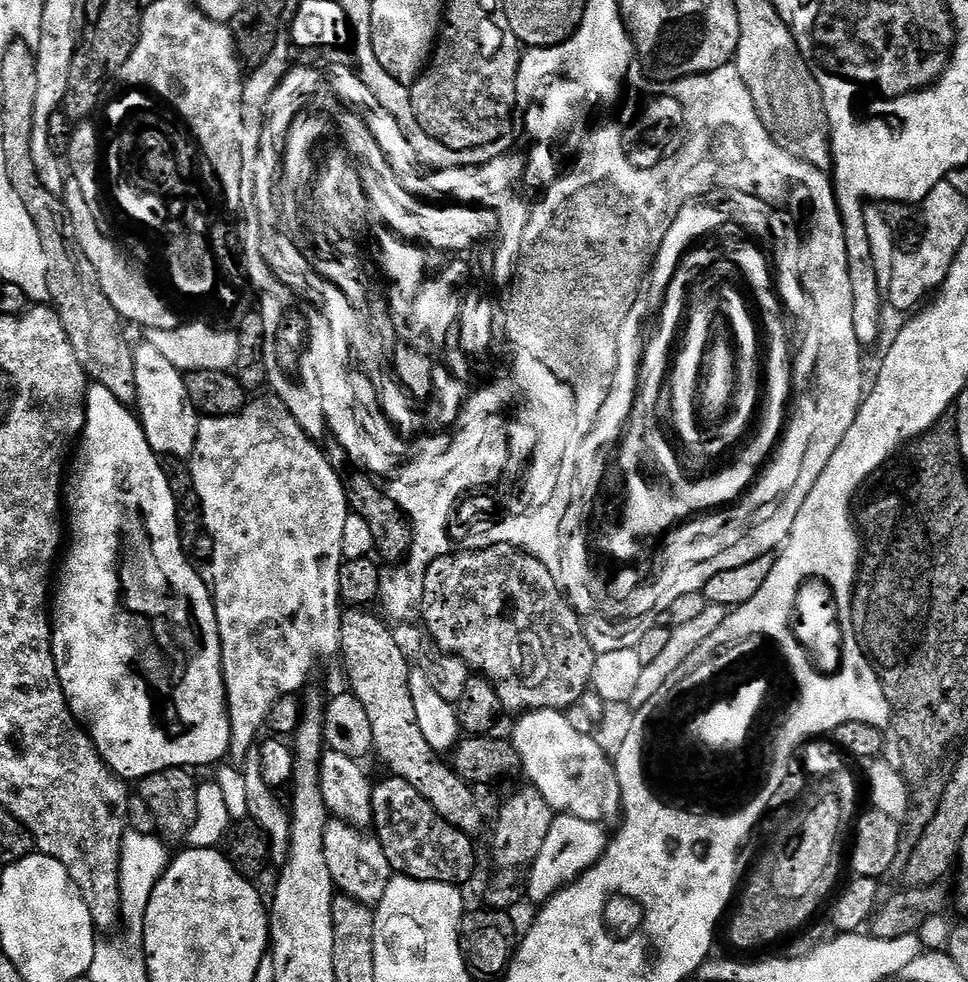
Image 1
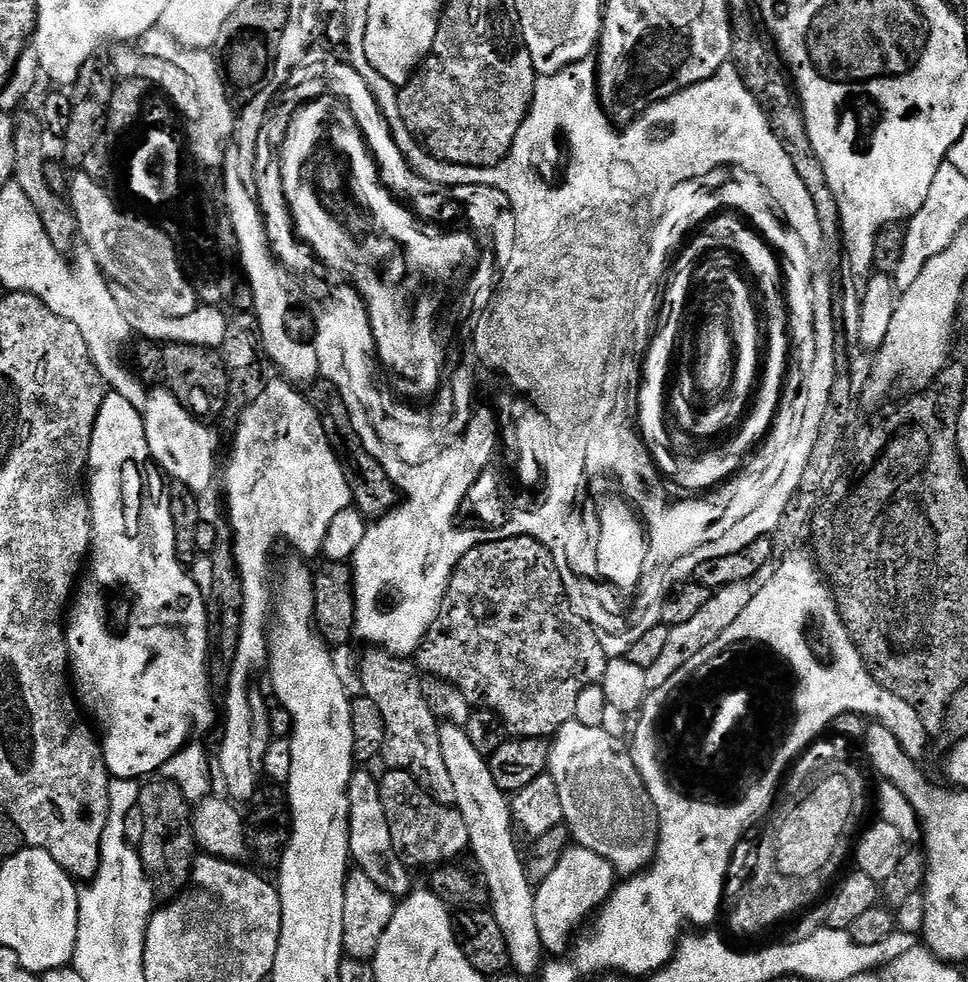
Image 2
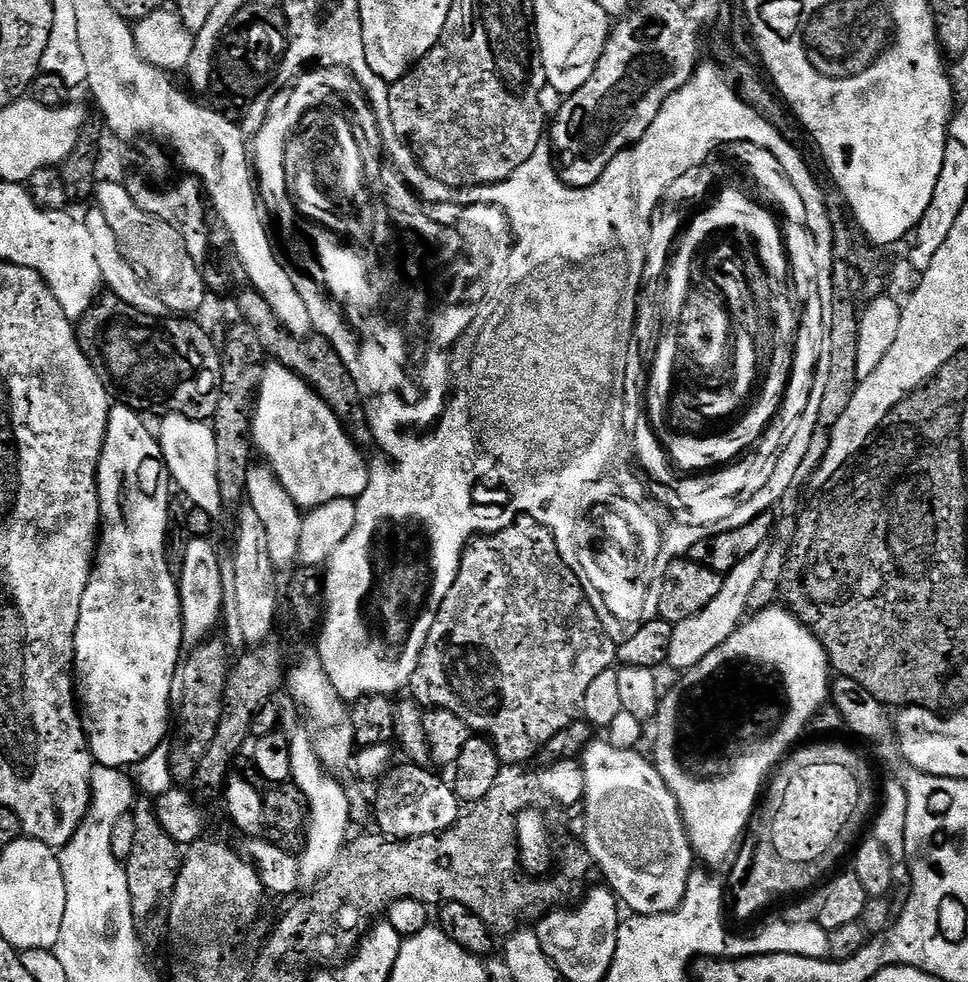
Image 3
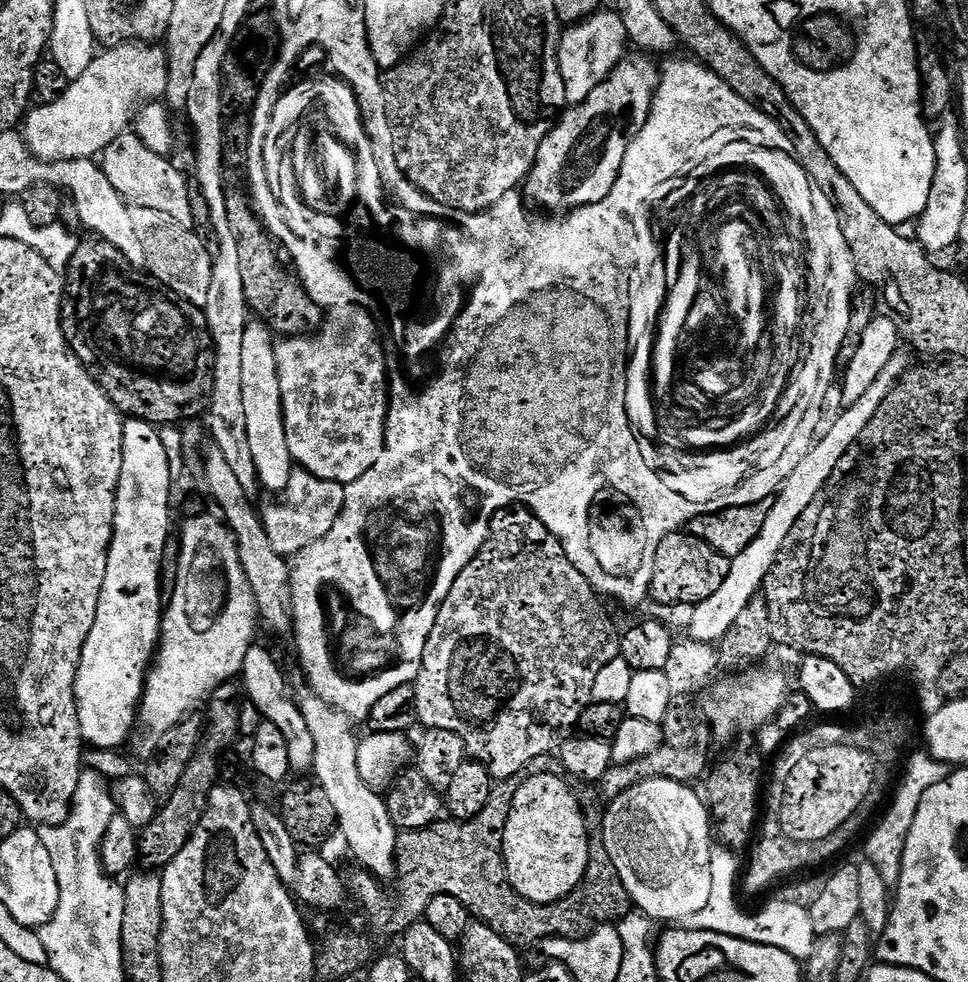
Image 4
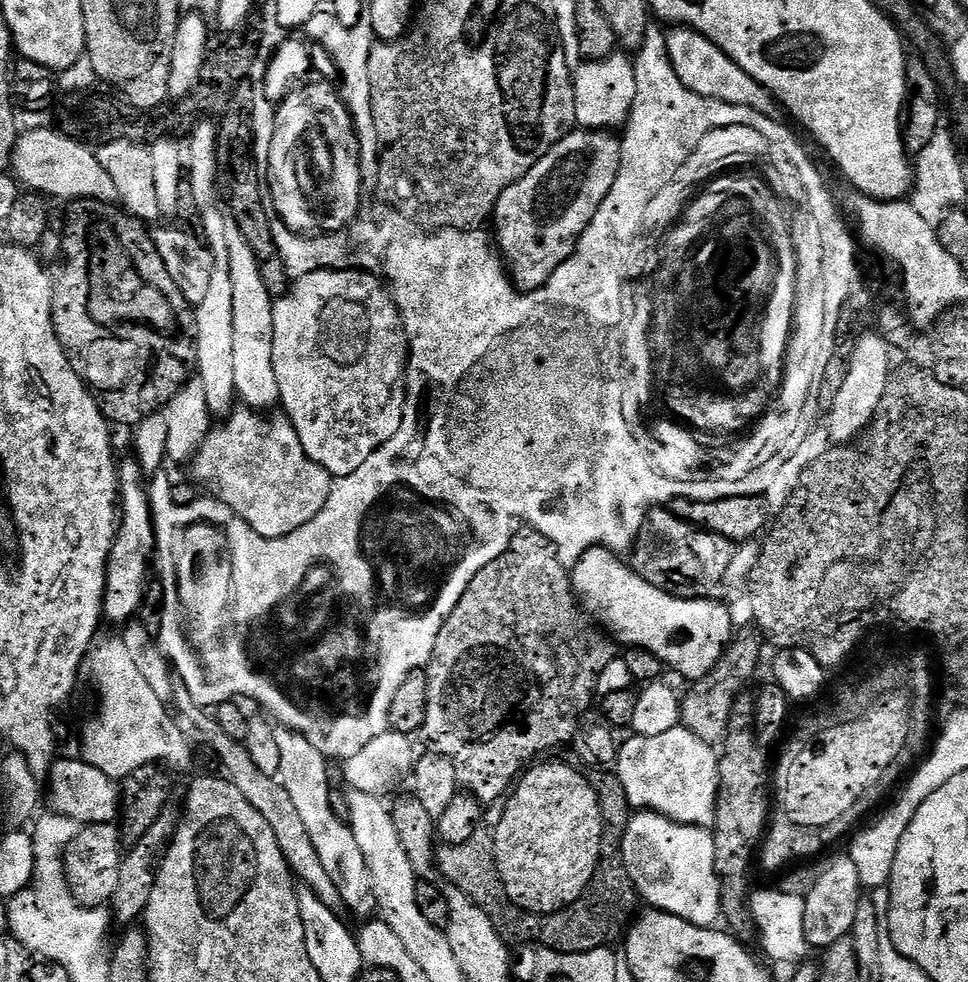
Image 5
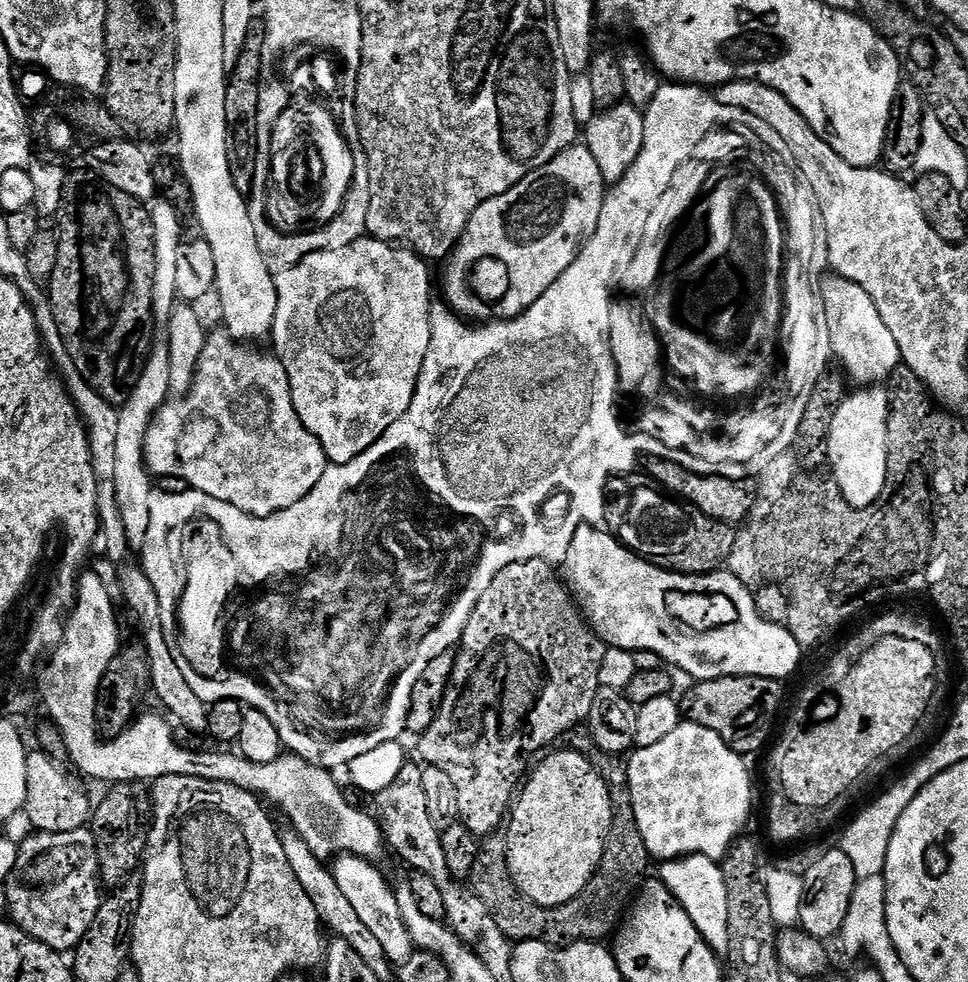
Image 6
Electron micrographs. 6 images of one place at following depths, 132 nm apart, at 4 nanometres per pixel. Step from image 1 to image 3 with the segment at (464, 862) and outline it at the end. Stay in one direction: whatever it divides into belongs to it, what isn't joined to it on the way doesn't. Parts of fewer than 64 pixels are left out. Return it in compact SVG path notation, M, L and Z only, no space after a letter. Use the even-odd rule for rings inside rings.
M403 762L389 767L374 796L374 816L383 835L393 840L409 840L426 834L445 832L462 815L462 801L451 783L443 784L427 767Z

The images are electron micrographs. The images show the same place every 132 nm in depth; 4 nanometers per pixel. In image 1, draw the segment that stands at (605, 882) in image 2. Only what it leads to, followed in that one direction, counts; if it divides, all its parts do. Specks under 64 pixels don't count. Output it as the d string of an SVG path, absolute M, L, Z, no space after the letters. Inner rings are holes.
M567 814L557 815L550 826L550 834L546 834L546 843L538 858L527 869L527 899L533 900L536 906L542 906L555 892L560 892L582 873L593 868L608 847L610 836L604 831L603 823Z

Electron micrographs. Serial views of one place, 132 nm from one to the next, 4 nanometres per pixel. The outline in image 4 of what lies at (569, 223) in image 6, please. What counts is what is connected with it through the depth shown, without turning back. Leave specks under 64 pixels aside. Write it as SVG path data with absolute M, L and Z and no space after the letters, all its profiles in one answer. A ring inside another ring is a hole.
M644 54L636 55L640 56L625 55L620 65L588 95L586 102L569 107L552 125L552 132L542 142L532 173L526 181L526 196L529 201L537 200L542 207L552 211L549 213L567 214L575 208L602 202L602 198L606 198L606 194L614 190L614 182L618 182L618 174L622 170L622 158L626 158L626 150L630 150L632 139L639 134L642 126L646 126L656 88L660 85L661 69L658 64L656 68L652 61L655 59Z

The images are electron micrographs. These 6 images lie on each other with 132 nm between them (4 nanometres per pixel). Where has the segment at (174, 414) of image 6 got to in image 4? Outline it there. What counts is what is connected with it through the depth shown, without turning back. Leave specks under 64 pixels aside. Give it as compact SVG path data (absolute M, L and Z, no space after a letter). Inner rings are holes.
M294 470L289 474L284 491L279 493L277 504L268 504L262 510L264 533L274 546L274 554L285 558L295 558L314 542L326 538L338 520L344 505L345 485L311 476L309 472Z

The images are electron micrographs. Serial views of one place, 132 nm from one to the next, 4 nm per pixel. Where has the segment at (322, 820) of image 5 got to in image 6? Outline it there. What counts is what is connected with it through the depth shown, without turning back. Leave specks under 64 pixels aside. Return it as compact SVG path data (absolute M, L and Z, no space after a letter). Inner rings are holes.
M340 854L335 857L331 870L334 882L338 882L343 896L352 903L358 918L362 918L364 925L374 933L376 941L382 945L382 950L386 950L386 958L392 965L399 966L412 956L414 945L400 913L393 885L388 885L387 878L375 868L376 866L373 861L363 860L361 856Z

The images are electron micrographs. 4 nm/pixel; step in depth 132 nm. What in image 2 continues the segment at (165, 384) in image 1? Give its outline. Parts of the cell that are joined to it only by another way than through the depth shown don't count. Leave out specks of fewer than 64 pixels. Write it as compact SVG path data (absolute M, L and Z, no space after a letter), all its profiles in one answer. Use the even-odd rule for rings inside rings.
M156 386L151 389L152 393L147 393L146 399L142 404L142 415L144 423L148 430L148 438L152 445L152 458L156 461L157 465L173 481L185 484L191 492L203 494L208 488L208 483L212 480L212 475L217 475L218 460L216 464L216 448L212 444L208 444L212 440L212 432L207 428L207 423L201 422L193 413L189 412L184 405L178 402L178 398L174 398L174 394L169 392L163 386Z

